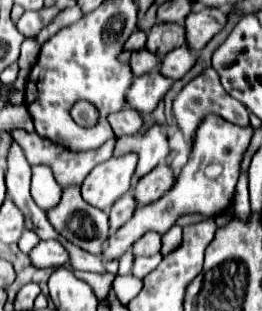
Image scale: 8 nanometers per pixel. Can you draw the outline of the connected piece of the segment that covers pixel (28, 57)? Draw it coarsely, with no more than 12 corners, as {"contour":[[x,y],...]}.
{"contour":[[36,39],[22,43],[18,65],[22,71],[30,71],[38,57]]}

